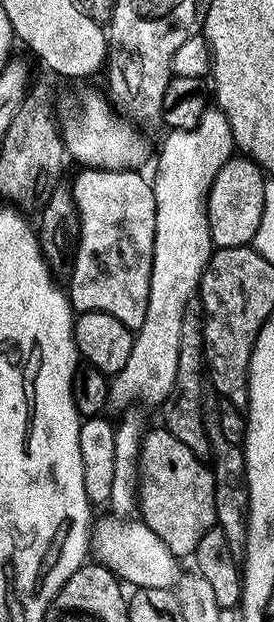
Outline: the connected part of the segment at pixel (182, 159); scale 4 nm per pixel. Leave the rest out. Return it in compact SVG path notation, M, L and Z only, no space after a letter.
M211 108L203 116L203 120L199 120L199 124L190 130L169 130L166 133L165 143L161 146L161 156L157 160L157 178L152 179L153 191L155 192L155 248L153 249L153 264L151 266L151 292L149 293L149 300L147 302L147 316L144 324L135 331L133 339L133 347L131 348L131 356L127 360L127 364L121 369L120 374L112 375L111 385L109 388L109 401L115 407L129 406L132 402L157 402L157 404L164 403L168 398L173 387L178 385L179 378L177 378L177 369L181 366L181 341L185 338L185 309L189 306L189 301L194 301L195 295L198 293L201 277L209 263L209 257L214 252L215 245L212 238L212 228L209 225L208 214L208 200L209 190L217 178L220 170L225 166L226 162L234 157L235 145L233 140L231 124L228 122L225 115L217 108Z

